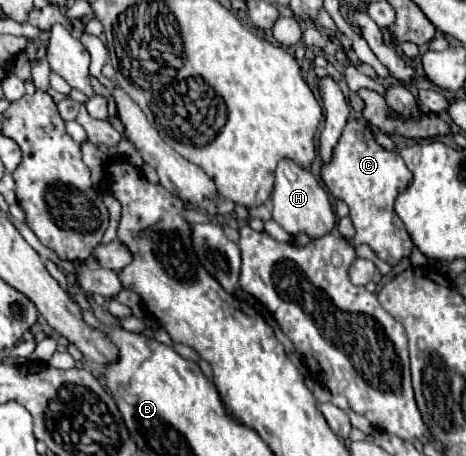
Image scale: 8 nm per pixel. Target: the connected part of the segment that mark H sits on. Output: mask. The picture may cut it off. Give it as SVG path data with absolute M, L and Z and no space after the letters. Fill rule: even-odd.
M282 159L276 167L276 181L272 189L272 219L286 229L290 235L306 233L308 237L316 239L332 231L336 217L324 187L320 187L318 179L312 175L310 169L296 165L292 159Z

